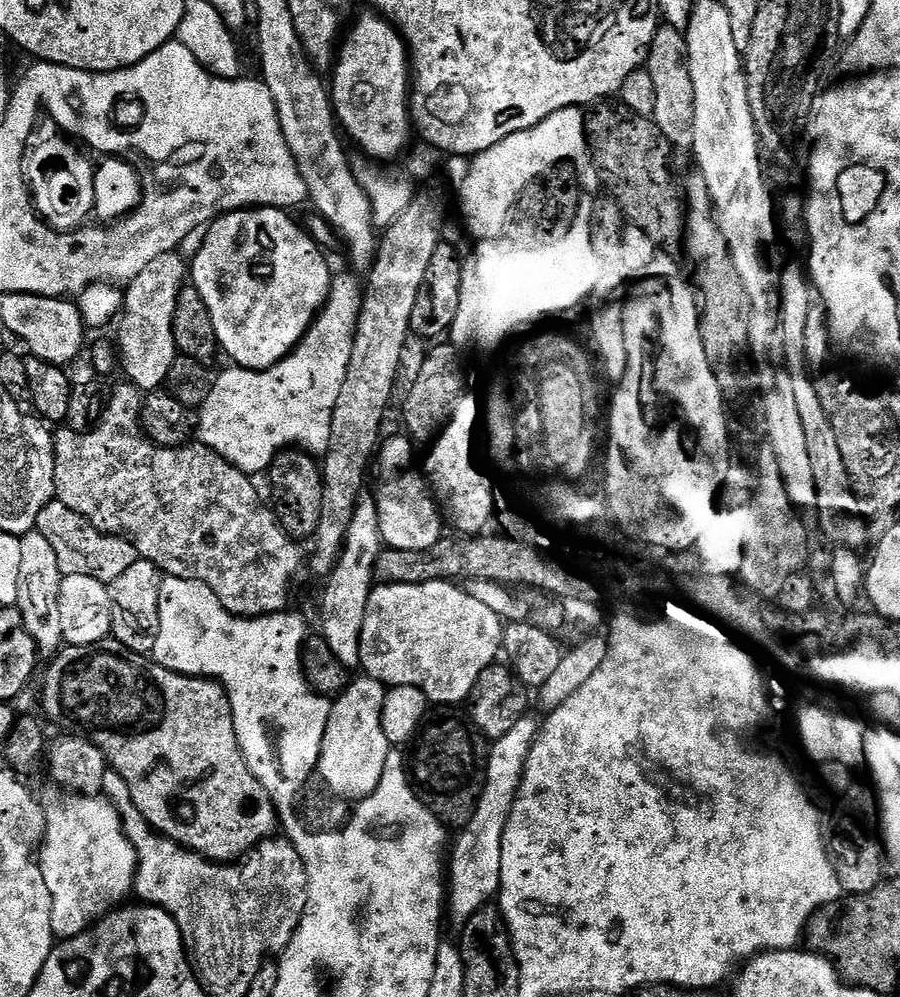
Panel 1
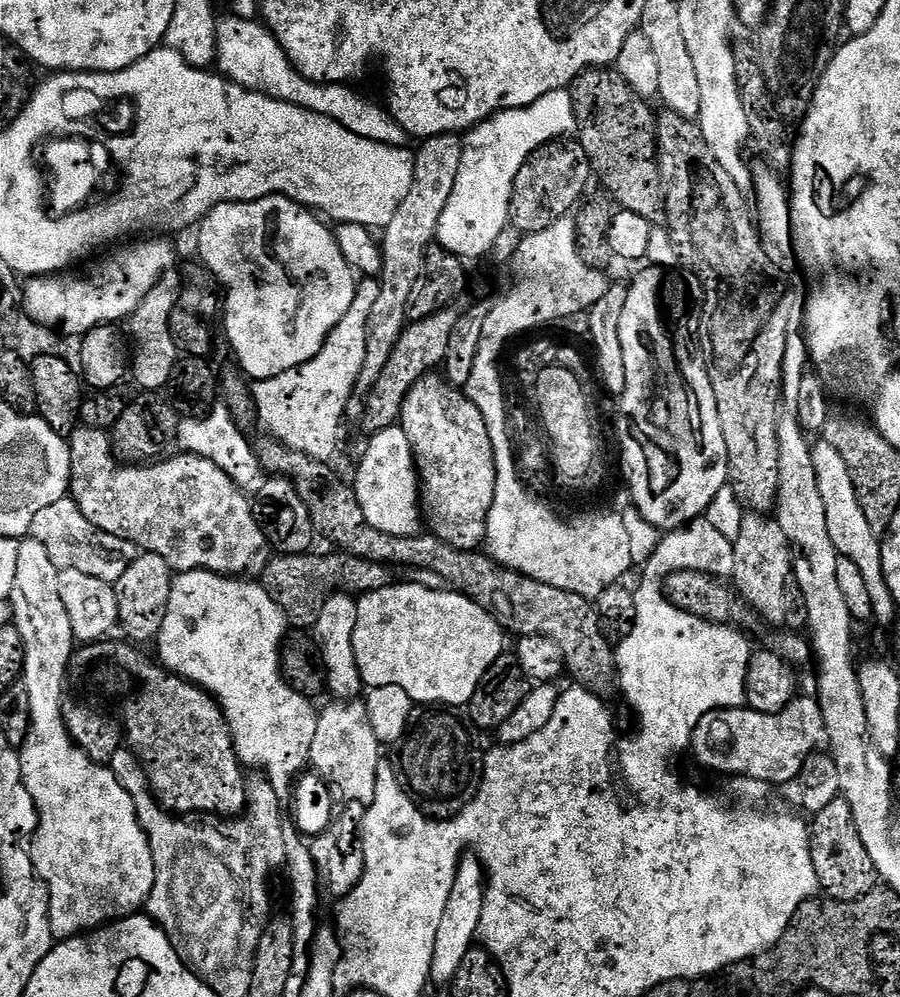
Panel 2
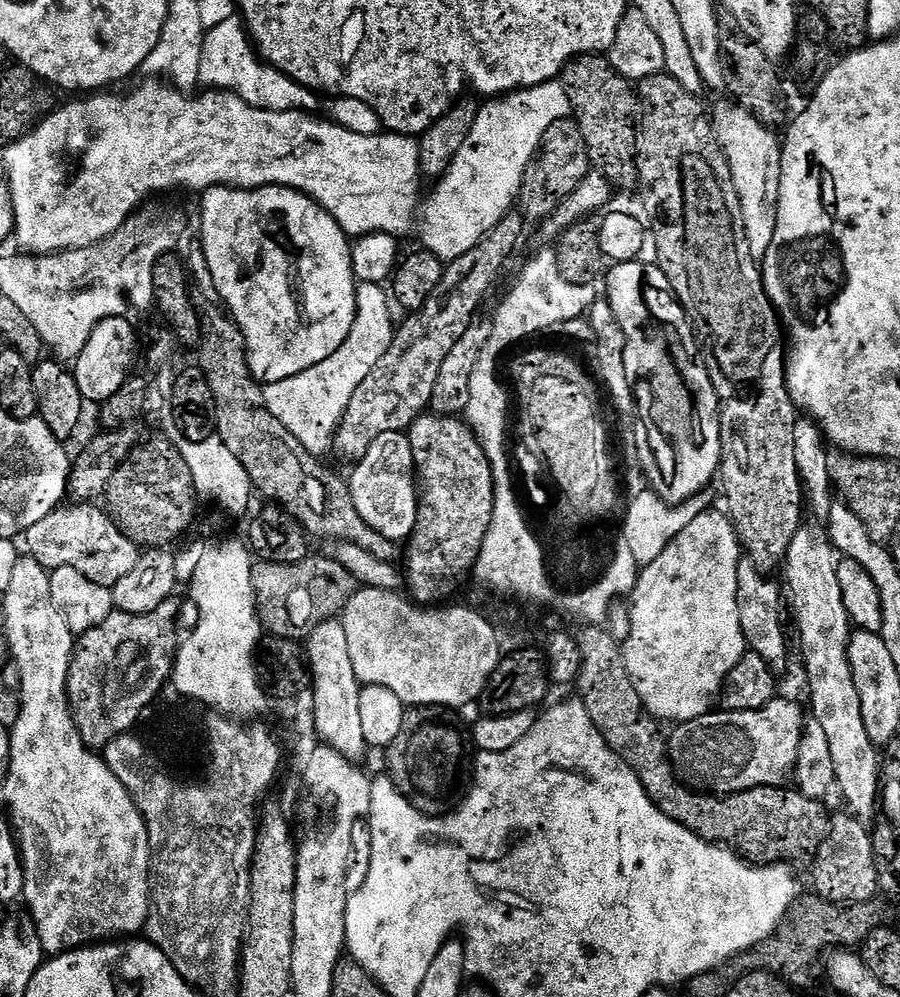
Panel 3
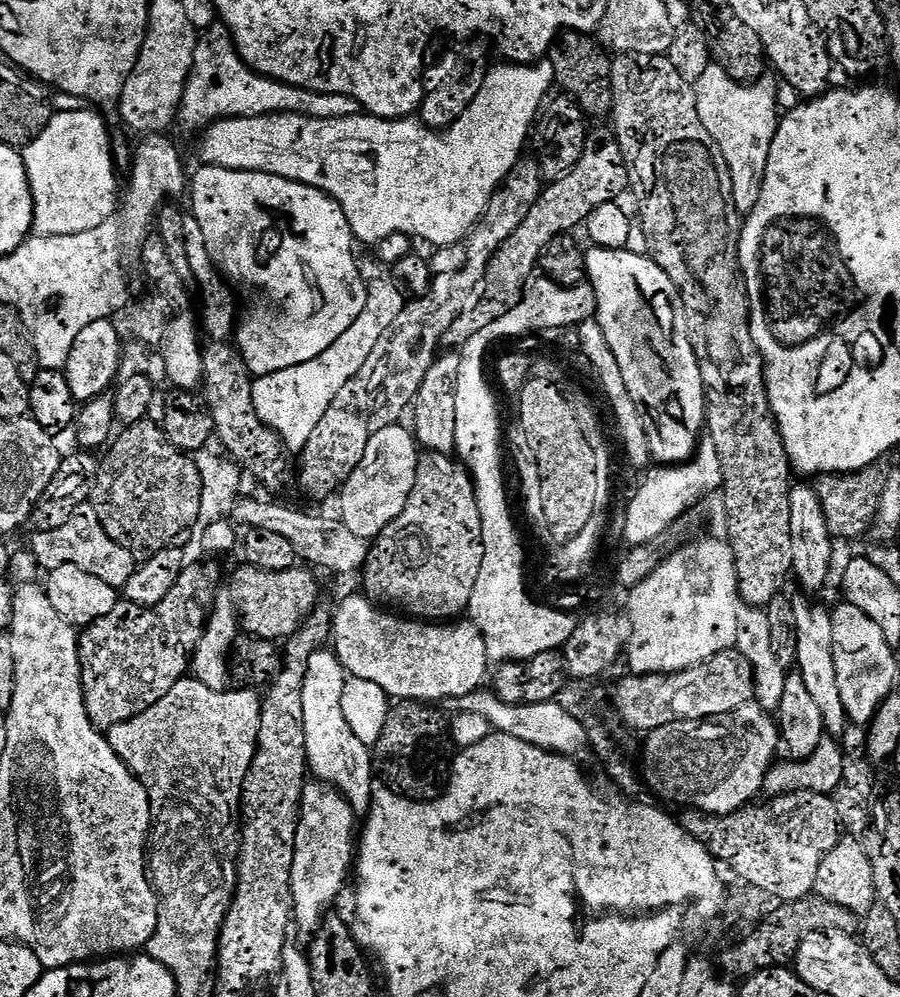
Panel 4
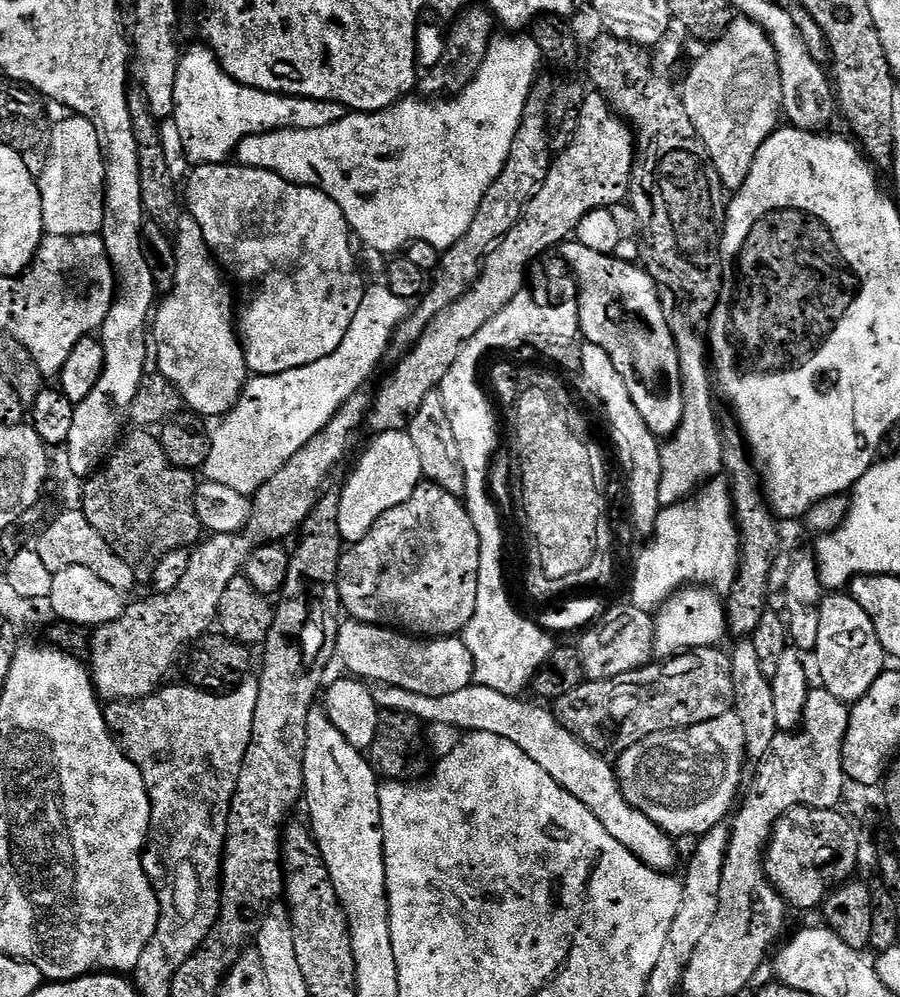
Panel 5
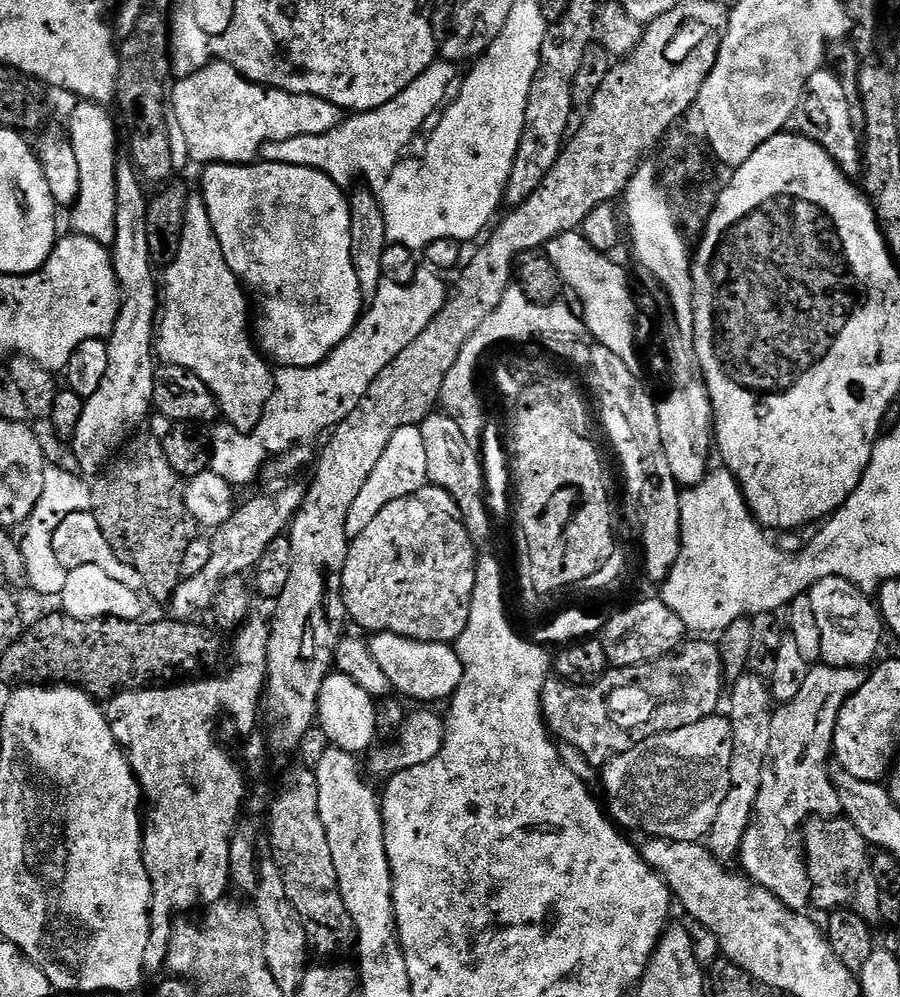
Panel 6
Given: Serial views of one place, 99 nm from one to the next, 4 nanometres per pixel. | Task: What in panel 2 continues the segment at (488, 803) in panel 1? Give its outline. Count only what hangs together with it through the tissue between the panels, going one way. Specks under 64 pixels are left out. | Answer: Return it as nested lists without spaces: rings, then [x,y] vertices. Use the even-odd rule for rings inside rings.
[[[472,854],[465,855],[456,871],[454,890],[450,890],[450,898],[446,898],[446,914],[442,914],[442,923],[438,926],[438,938],[434,942],[432,959],[433,981],[455,981],[456,972],[462,966],[466,954],[472,951],[480,931],[485,887],[484,871],[479,859]]]

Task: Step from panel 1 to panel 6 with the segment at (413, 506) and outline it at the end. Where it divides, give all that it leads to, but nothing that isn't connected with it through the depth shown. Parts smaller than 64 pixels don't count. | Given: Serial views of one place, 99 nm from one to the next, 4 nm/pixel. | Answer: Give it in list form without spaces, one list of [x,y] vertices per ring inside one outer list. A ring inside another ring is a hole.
[[[406,426],[398,430],[394,438],[390,438],[390,446],[386,446],[382,458],[378,458],[378,466],[374,466],[370,478],[366,478],[366,486],[362,486],[358,498],[354,498],[354,506],[350,506],[346,518],[346,535],[351,538],[362,534],[362,530],[366,530],[366,526],[370,526],[370,522],[378,518],[379,512],[390,506],[390,502],[398,498],[406,498],[427,484],[426,446],[422,446],[422,434],[419,427]]]

